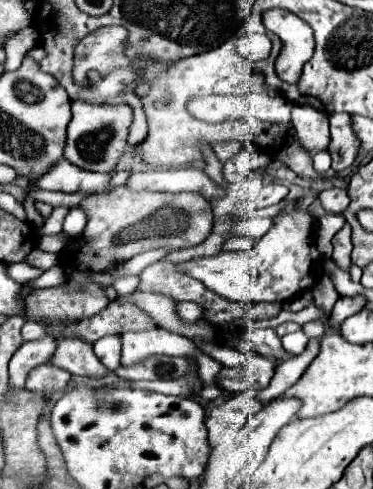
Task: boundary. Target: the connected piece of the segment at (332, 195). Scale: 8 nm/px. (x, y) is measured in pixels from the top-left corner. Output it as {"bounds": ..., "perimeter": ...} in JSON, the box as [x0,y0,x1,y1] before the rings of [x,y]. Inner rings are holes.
{"bounds":[319,188,349,214],"perimeter":[[[329,188],[329,190],[323,190],[319,194],[321,198],[321,204],[327,212],[333,212],[333,214],[343,214],[343,210],[347,210],[349,206],[349,196],[347,196],[347,190],[341,190],[341,188]]]}

